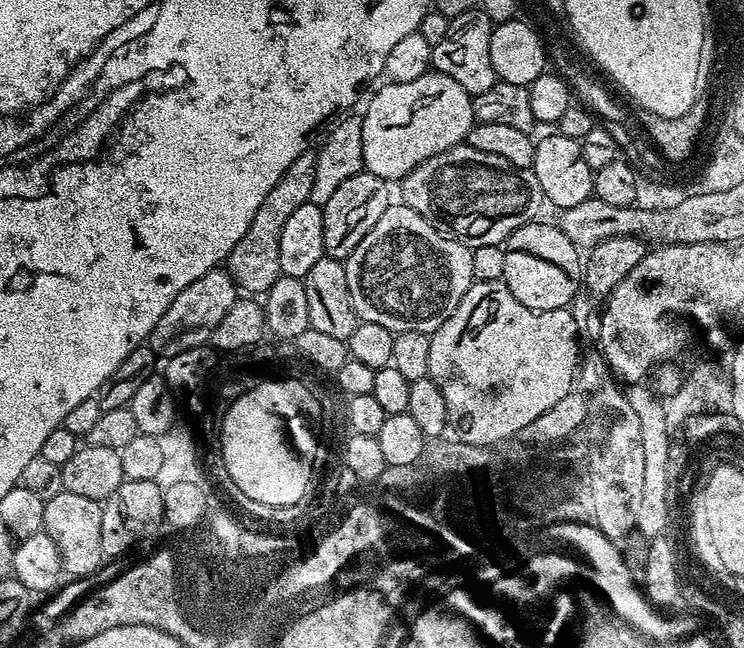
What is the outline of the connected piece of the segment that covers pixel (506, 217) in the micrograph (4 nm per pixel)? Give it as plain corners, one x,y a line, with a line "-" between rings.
466,142
426,158
426,162
404,177
402,187
403,203
418,214
431,213
437,221
445,220
453,228
451,231
472,248
503,245
511,232
533,223
539,217
536,215
540,204
545,203
542,186
538,186
538,178
531,168
515,168
506,158
474,150
474,146

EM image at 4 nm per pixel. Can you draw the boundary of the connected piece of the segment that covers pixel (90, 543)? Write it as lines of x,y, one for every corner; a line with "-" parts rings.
66,491
54,494
54,498
44,501
43,531
47,532
50,538
54,538
64,563
64,571
69,577
92,576
103,566
106,555
102,542
103,513
101,501

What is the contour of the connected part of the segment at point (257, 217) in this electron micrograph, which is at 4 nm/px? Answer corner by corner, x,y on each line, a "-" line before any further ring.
309,150
303,152
282,174
280,181
262,198
262,206
258,206
258,214
254,214
254,222
250,222
250,230
242,234
238,246
230,250
226,261
226,271
232,276
237,289
244,294
266,294
270,286
274,286
276,279
282,274
278,262
278,241
282,239
282,226
290,219
290,214
298,210
298,206
309,203
314,190
314,166
316,165
316,152

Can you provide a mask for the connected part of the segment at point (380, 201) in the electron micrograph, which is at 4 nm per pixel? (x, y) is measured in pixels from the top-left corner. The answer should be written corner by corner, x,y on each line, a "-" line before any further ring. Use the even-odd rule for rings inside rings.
370,171
354,174
354,178
346,178
338,190
323,204
324,221
322,222
322,238
324,239
324,255
332,260
341,262
347,260
350,254
354,254
354,246
374,230
374,222
382,218
382,214
388,209
390,197
388,197
389,181
378,178

